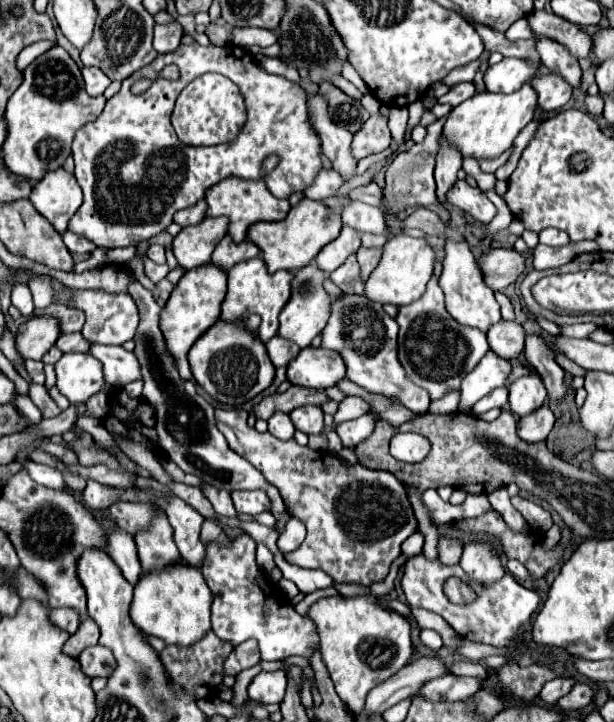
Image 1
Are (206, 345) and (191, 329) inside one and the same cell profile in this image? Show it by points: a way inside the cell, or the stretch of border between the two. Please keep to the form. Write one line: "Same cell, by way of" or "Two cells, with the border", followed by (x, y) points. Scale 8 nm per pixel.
Two cells, with the border (193, 380), (188, 361), (189, 350), (220, 319)

